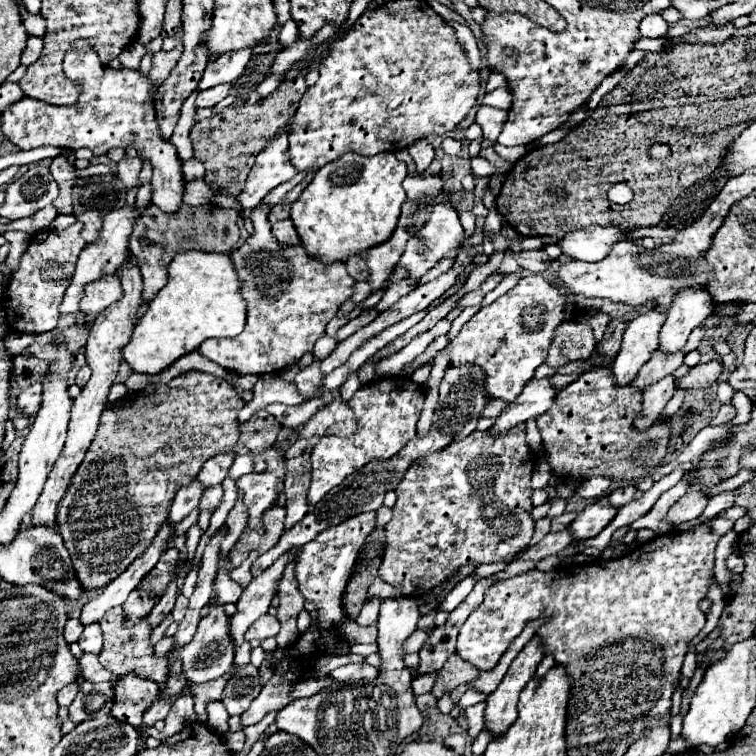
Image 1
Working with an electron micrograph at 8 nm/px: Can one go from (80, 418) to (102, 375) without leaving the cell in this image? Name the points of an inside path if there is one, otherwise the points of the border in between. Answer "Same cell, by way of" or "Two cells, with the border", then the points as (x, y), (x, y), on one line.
Same cell, by way of (88, 398)

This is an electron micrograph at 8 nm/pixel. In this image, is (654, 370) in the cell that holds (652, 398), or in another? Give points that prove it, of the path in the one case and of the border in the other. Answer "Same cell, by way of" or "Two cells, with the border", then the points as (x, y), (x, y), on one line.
Two cells, with the border (642, 394), (649, 388), (650, 384), (658, 383), (659, 381), (661, 381), (661, 379), (667, 378), (669, 375), (673, 374)

